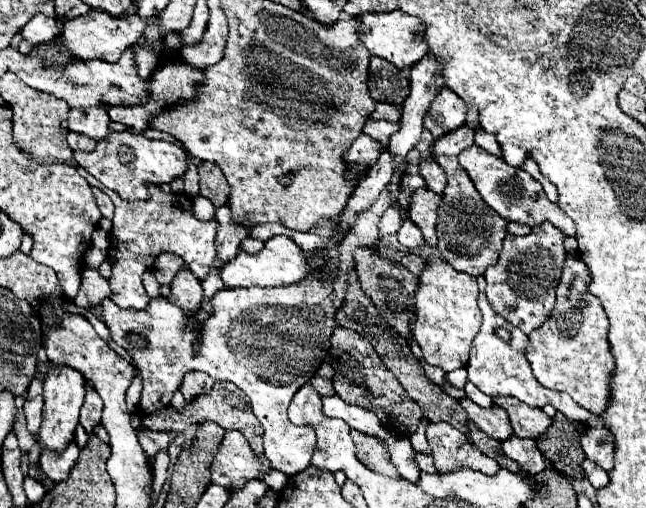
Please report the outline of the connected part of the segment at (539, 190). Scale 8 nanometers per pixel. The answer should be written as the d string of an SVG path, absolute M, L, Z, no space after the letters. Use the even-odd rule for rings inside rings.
M469 146L467 150L463 150L459 154L459 164L469 174L477 192L483 196L483 200L499 214L503 216L507 222L517 222L517 224L527 224L527 226L537 226L535 222L545 222L549 220L553 226L557 226L565 236L575 236L576 227L571 218L567 214L563 214L563 210L559 210L557 204L549 202L543 186L521 168L513 168L507 166L499 156L494 156L479 148L479 146Z

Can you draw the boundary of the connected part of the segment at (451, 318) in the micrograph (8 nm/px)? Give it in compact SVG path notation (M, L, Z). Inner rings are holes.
M433 258L419 278L415 298L415 326L413 338L421 346L425 362L439 366L445 372L463 368L469 360L469 350L481 326L481 310L477 306L477 280L469 274L457 272L445 260Z

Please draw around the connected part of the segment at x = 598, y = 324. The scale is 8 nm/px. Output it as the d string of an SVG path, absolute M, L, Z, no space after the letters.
M569 254L557 286L553 314L543 326L539 326L539 330L529 334L527 362L531 364L537 382L549 390L567 392L581 408L599 416L609 404L615 360L607 340L609 318L599 300L587 290L589 284L591 272L587 270L587 264L577 254Z

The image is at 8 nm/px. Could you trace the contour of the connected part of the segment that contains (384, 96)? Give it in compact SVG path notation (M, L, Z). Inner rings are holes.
M371 58L369 90L375 102L403 106L409 94L409 74L391 62L383 62L383 58Z

